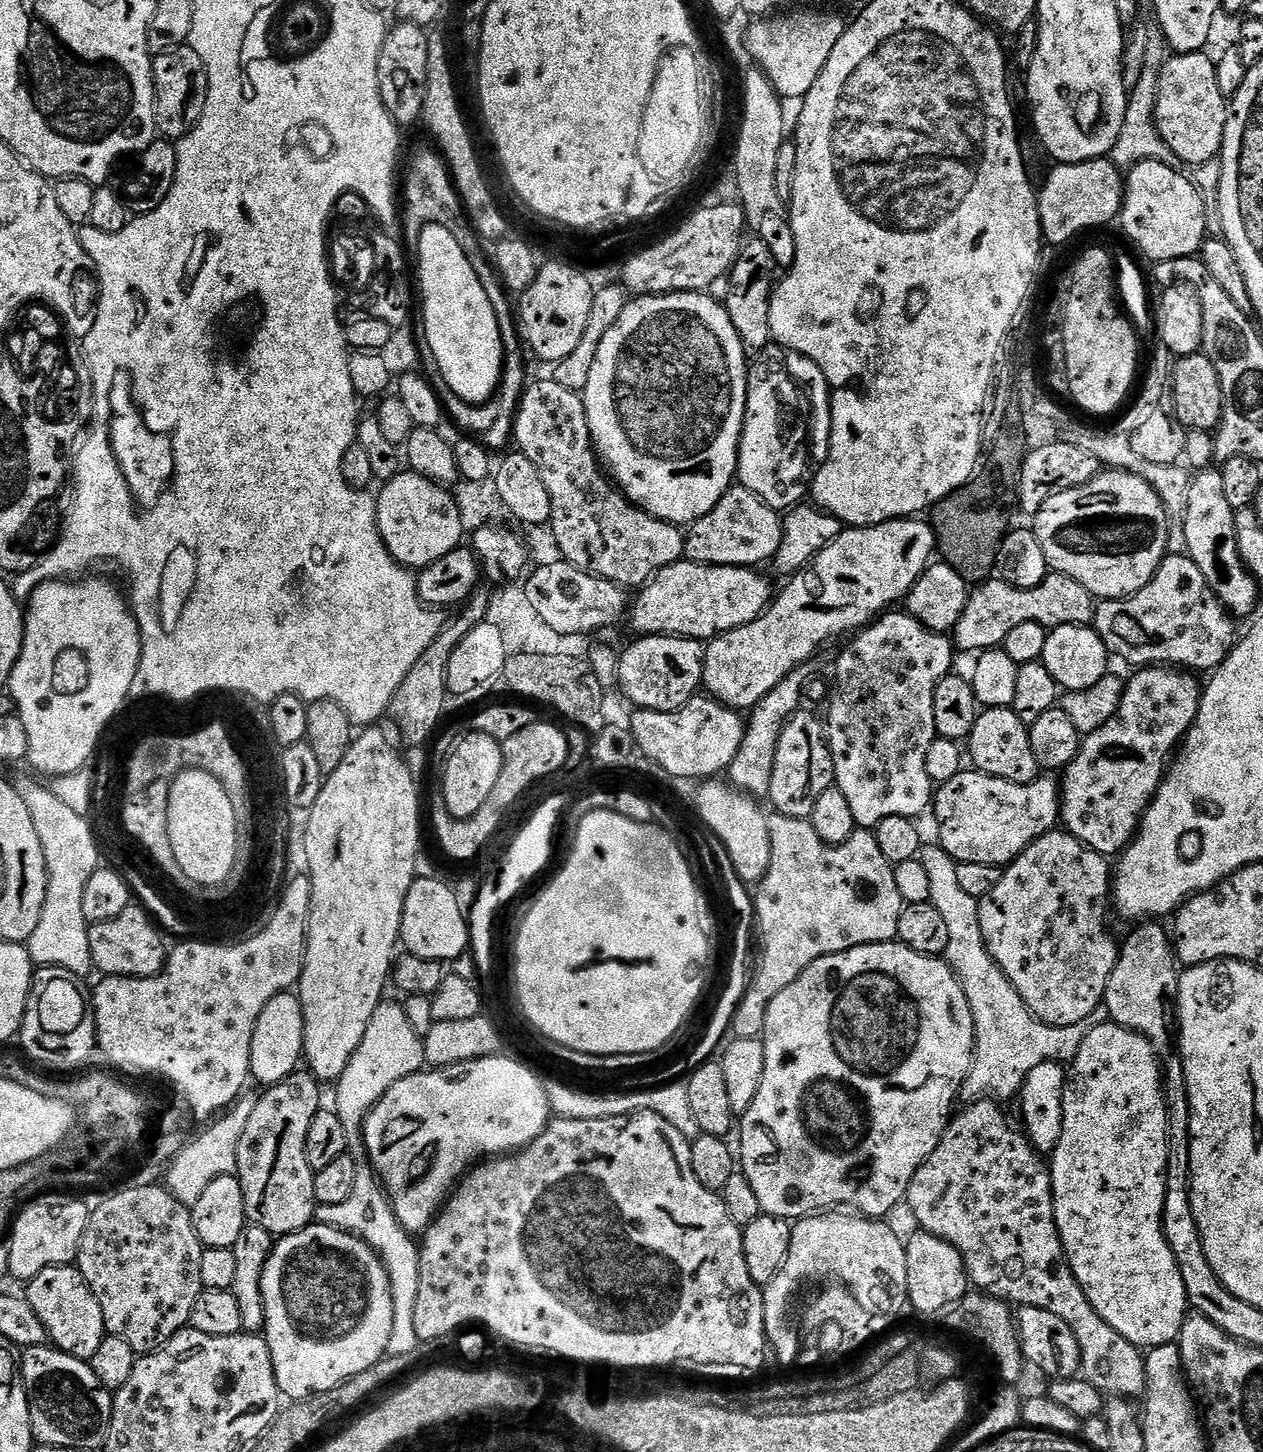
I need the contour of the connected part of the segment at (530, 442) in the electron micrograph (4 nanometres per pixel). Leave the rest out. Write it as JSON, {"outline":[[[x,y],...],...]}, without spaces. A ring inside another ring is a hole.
{"outline":[[[551,378],[540,380],[537,384],[529,383],[516,409],[514,444],[526,458],[530,458],[530,462],[534,462],[534,466],[538,466],[542,482],[546,482],[546,490],[550,490],[550,529],[552,528],[552,536],[556,539],[556,548],[564,555],[561,557],[567,563],[584,572],[590,572],[593,576],[606,578],[625,590],[636,590],[647,584],[666,566],[685,559],[685,533],[677,525],[654,518],[650,513],[636,507],[602,471],[601,461],[592,447],[592,435],[581,393],[566,390],[566,386],[558,386],[558,382]]]}

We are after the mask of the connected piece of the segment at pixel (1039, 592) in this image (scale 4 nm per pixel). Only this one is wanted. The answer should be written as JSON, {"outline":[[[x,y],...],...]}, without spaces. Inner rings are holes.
{"outline":[[[1049,571],[1048,577],[1033,588],[1015,588],[999,578],[989,578],[968,593],[968,601],[954,629],[954,644],[964,652],[979,653],[1003,645],[1006,634],[1022,622],[1038,622],[1049,630],[1067,624],[1091,625],[1094,597],[1074,578]]]}

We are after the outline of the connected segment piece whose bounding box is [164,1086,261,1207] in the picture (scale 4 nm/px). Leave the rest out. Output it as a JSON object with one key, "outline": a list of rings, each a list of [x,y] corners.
{"outline":[[[248,1087],[243,1090],[239,1099],[232,1108],[220,1117],[217,1117],[200,1136],[192,1142],[188,1141],[181,1147],[176,1157],[169,1163],[169,1172],[166,1172],[165,1183],[168,1190],[188,1207],[196,1204],[202,1196],[206,1186],[218,1177],[235,1175],[237,1168],[238,1142],[241,1141],[242,1132],[246,1128],[250,1115],[260,1101],[261,1095],[255,1087]]]}

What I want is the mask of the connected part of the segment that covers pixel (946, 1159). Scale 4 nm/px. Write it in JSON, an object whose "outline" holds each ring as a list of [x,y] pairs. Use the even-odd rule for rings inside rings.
{"outline":[[[976,1098],[971,1101],[969,1108],[964,1108],[955,1113],[952,1119],[948,1121],[947,1128],[944,1129],[944,1136],[938,1142],[938,1146],[928,1155],[928,1161],[918,1169],[914,1174],[914,1178],[908,1187],[906,1197],[906,1205],[912,1211],[912,1216],[917,1220],[919,1227],[925,1232],[934,1234],[938,1238],[942,1238],[946,1242],[950,1242],[950,1246],[954,1246],[962,1254],[962,1262],[964,1263],[964,1271],[971,1283],[975,1285],[979,1291],[994,1296],[998,1300],[1007,1302],[1012,1306],[1023,1306],[1026,1308],[1037,1308],[1038,1310],[1050,1310],[1050,1314],[1058,1314],[1058,1318],[1062,1318],[1062,1322],[1066,1322],[1066,1326],[1070,1326],[1070,1330],[1074,1330],[1074,1338],[1078,1338],[1078,1346],[1080,1347],[1080,1372],[1083,1379],[1088,1380],[1099,1392],[1122,1396],[1125,1398],[1136,1398],[1132,1396],[1143,1397],[1148,1391],[1148,1379],[1146,1378],[1146,1366],[1144,1365],[1145,1353],[1136,1345],[1126,1342],[1126,1338],[1122,1338],[1122,1334],[1118,1334],[1118,1330],[1114,1330],[1114,1326],[1107,1324],[1098,1314],[1098,1310],[1094,1310],[1094,1306],[1090,1306],[1090,1302],[1084,1293],[1084,1287],[1078,1282],[1078,1278],[1074,1278],[1074,1274],[1068,1265],[1068,1259],[1064,1253],[1064,1247],[1060,1241],[1058,1234],[1058,1226],[1054,1218],[1054,1198],[1052,1197],[1052,1174],[1047,1163],[1042,1161],[1041,1153],[1037,1152],[1032,1144],[1028,1141],[1027,1135],[1023,1131],[1014,1129],[1008,1125],[1008,1120],[1004,1117],[1004,1112],[999,1108],[1001,1105],[992,1098]]]}

